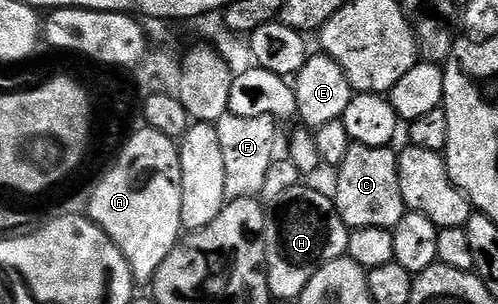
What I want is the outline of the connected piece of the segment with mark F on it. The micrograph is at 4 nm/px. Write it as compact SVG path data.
M230 113L215 121L220 148L226 165L226 197L231 201L252 200L261 195L269 166L274 161L274 144L279 121L273 115L241 118Z

